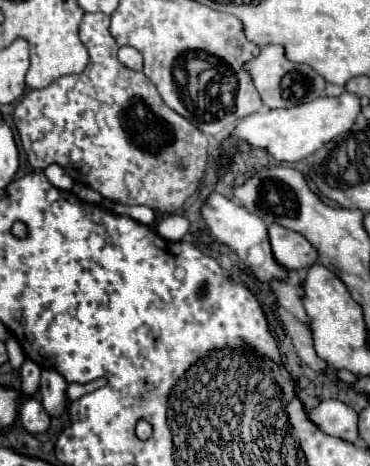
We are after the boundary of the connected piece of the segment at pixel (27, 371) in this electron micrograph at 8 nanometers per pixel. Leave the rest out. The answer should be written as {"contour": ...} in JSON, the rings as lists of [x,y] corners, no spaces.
{"contour":[[[26,360],[22,366],[22,392],[34,394],[38,390],[38,382],[40,382],[40,366],[32,360]]]}

